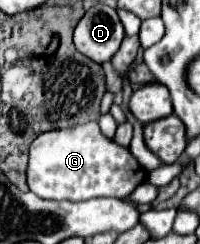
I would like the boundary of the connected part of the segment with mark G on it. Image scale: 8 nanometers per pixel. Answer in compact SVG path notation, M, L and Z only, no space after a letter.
M89 121L85 125L55 129L41 133L29 149L29 167L27 167L27 183L29 189L41 199L67 199L67 201L85 201L93 197L129 197L143 181L147 179L145 169L133 157L129 147L121 147L113 139L105 137L99 129L97 121Z

